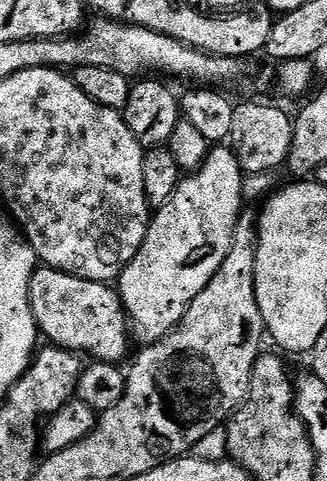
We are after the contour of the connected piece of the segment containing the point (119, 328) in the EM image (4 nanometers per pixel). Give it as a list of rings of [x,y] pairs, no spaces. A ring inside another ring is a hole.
[[[39,267],[33,272],[29,288],[29,302],[33,318],[37,321],[40,336],[58,349],[67,349],[78,355],[90,353],[90,358],[99,361],[124,362],[125,352],[131,341],[131,321],[121,301],[121,294],[112,284],[103,281],[88,281],[75,275],[67,275],[58,269]]]

